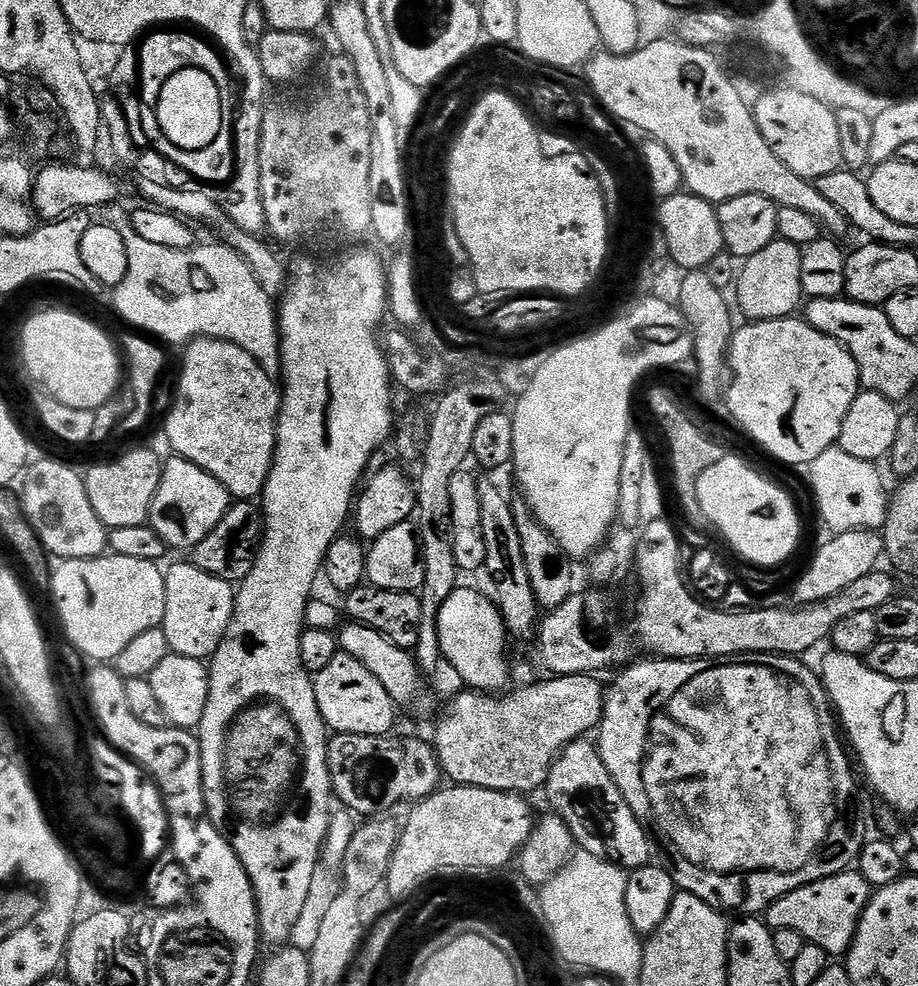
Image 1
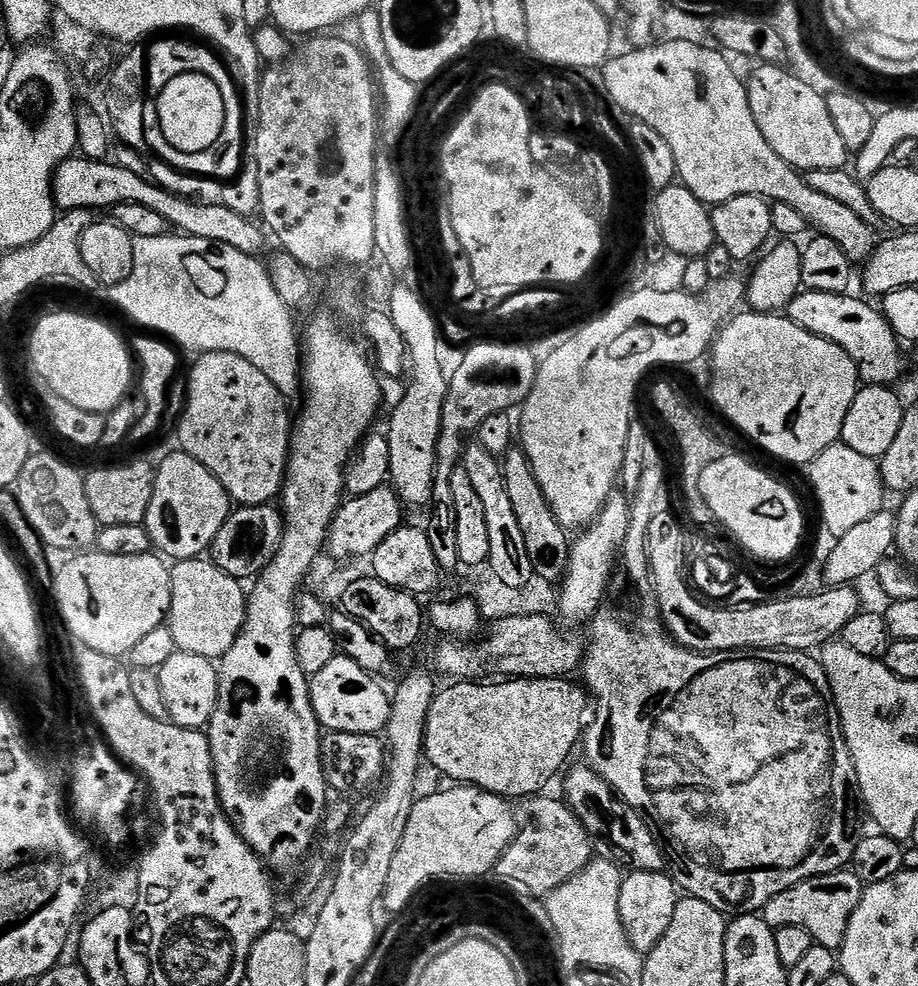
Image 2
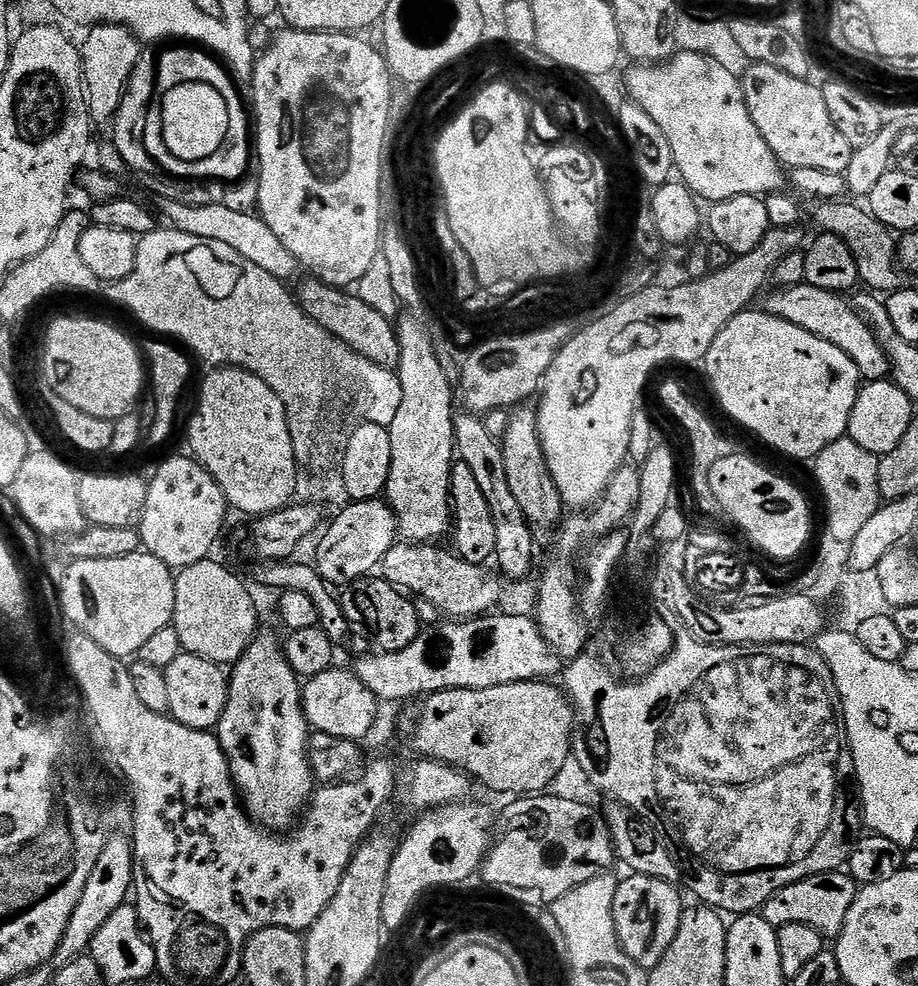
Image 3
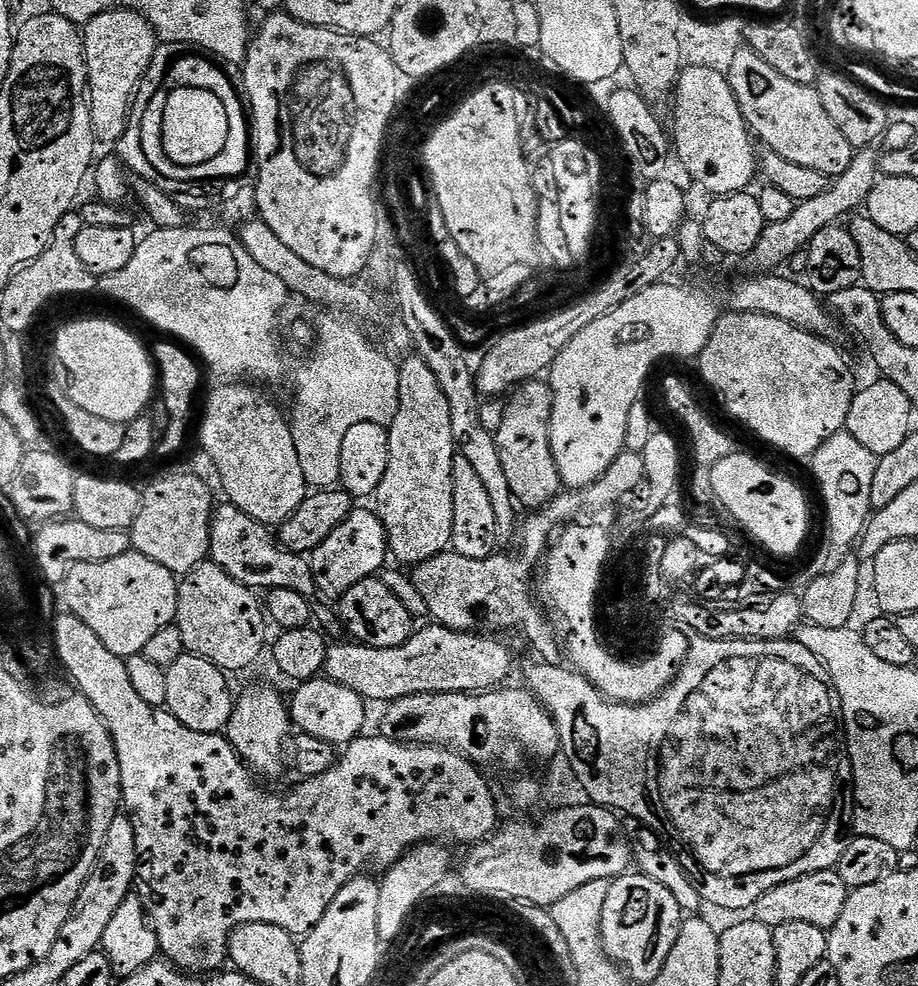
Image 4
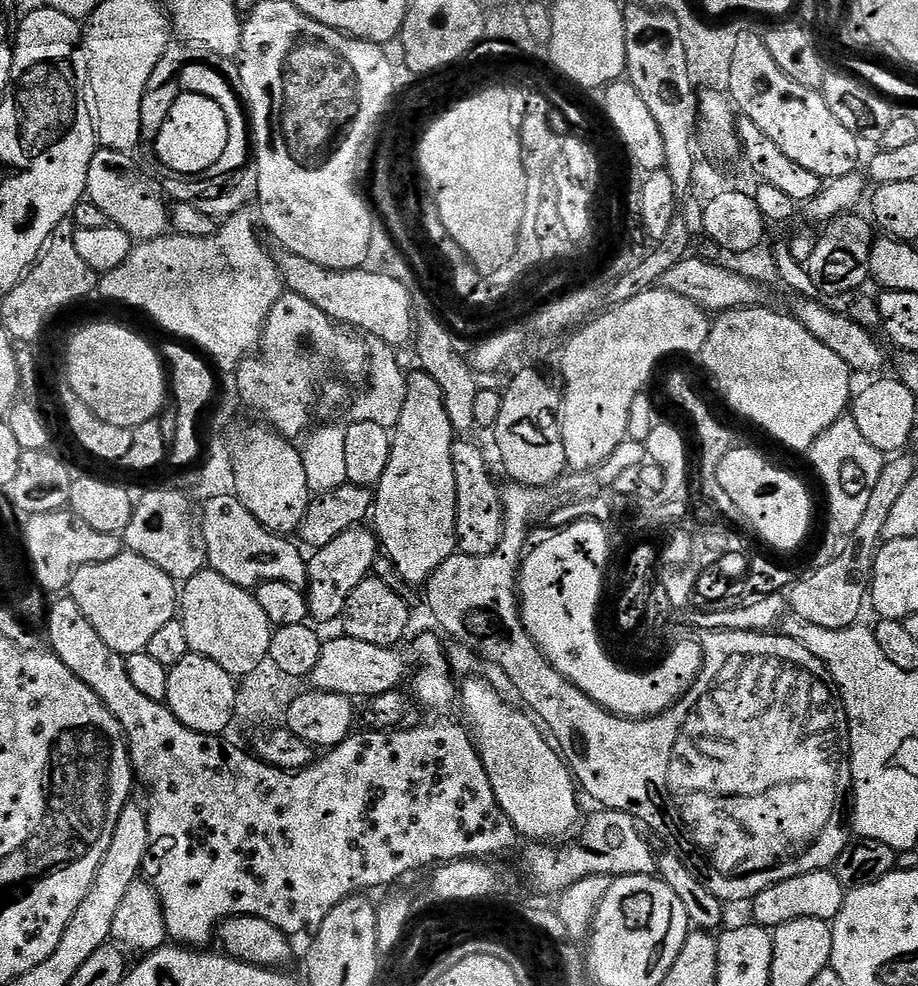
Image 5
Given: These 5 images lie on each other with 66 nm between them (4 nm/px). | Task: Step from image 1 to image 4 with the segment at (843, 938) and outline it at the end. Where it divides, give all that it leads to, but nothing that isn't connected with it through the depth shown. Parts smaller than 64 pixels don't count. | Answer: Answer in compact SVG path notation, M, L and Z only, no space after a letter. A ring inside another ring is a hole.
M836 870L815 872L802 878L794 878L790 882L782 882L782 886L766 890L766 894L758 898L758 902L750 912L754 919L770 929L782 926L786 922L810 922L810 926L830 930L842 915L842 906L846 906L849 891L846 882Z

